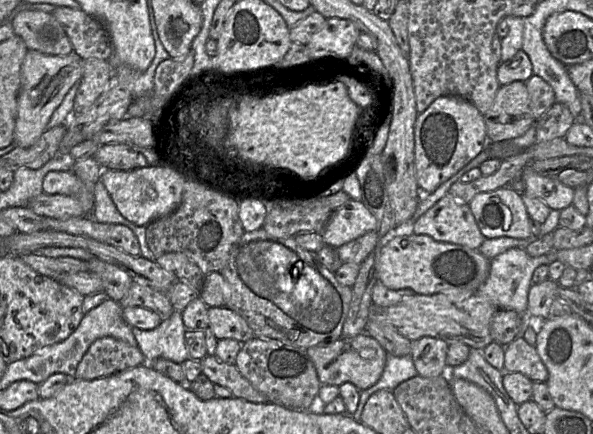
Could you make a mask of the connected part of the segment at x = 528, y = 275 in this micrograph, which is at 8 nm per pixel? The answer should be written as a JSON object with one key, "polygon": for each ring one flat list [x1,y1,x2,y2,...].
{"polygon":[[511,248,490,260,489,275,485,282,479,286,478,294,488,298,499,309,513,310,519,315,527,314,528,293,532,282,532,275,536,268,541,265,549,265,556,261,557,250,551,250,548,253,531,257,525,249]]}

